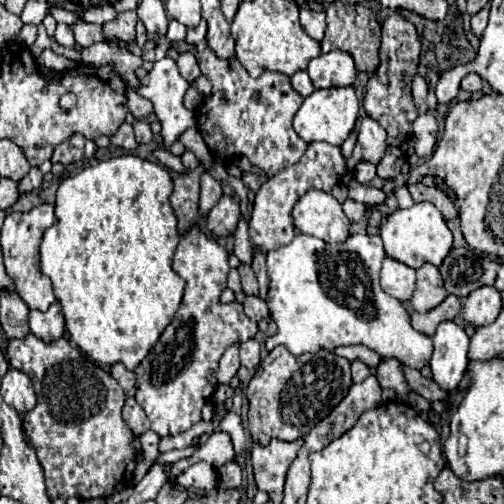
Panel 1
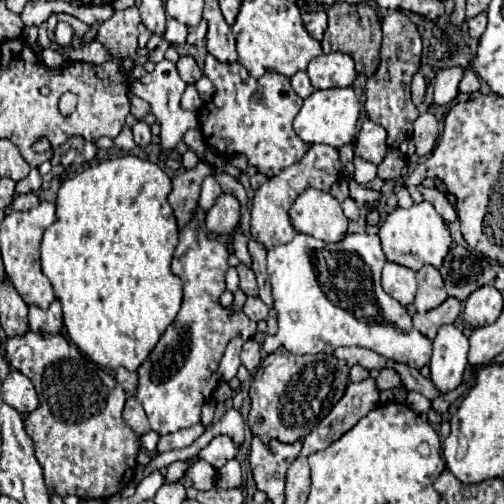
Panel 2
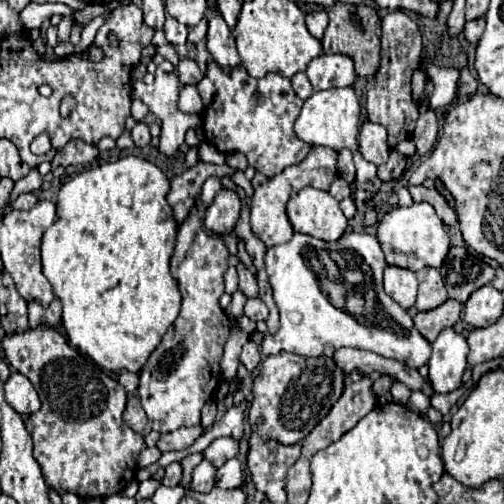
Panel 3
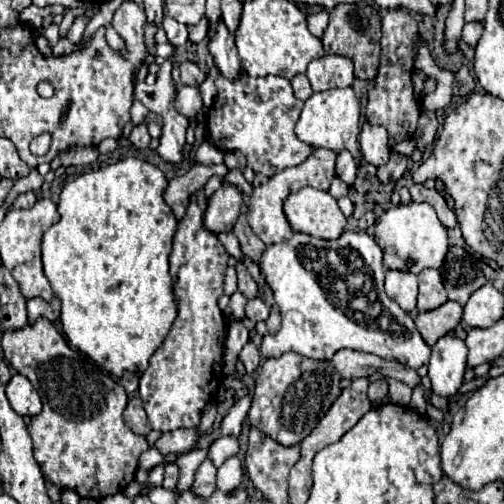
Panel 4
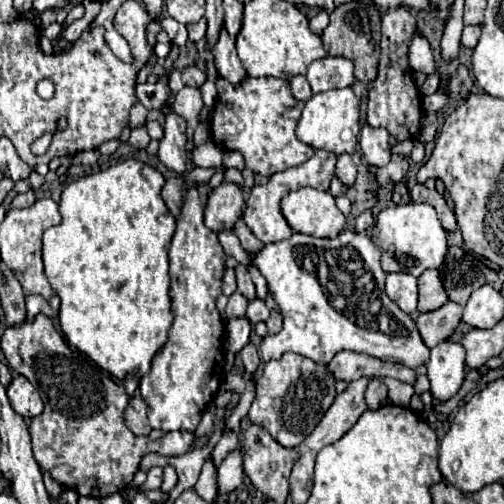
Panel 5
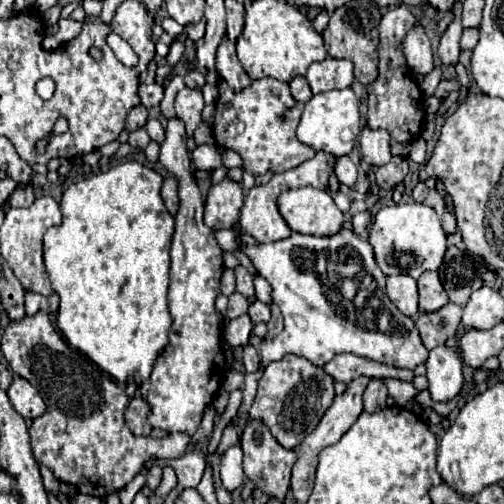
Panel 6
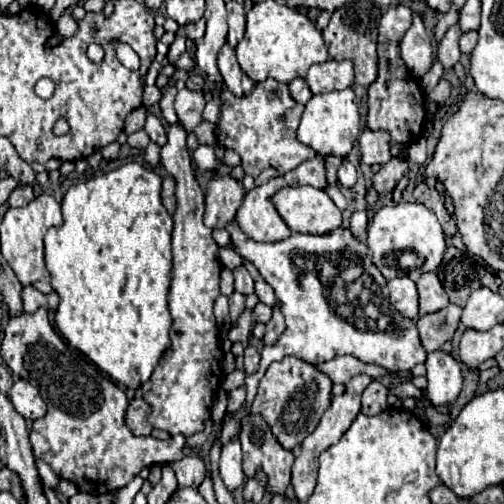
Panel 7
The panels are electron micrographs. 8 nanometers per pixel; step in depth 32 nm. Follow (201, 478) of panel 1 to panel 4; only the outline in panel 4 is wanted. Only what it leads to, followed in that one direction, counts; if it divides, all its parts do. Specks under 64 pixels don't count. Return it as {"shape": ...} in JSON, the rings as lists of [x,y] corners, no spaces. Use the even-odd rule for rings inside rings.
{"shape":[[[204,460],[202,466],[196,472],[196,480],[192,484],[192,490],[202,496],[202,498],[210,498],[216,490],[216,466],[212,464],[212,460]]]}

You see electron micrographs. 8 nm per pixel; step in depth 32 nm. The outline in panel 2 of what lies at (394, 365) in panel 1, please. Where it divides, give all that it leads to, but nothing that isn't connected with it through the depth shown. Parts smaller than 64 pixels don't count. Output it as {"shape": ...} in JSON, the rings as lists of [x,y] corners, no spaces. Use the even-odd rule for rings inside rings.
{"shape":[[[384,368],[384,370],[380,370],[380,374],[378,374],[378,378],[376,378],[376,388],[382,392],[382,390],[390,390],[390,388],[396,388],[396,386],[400,386],[402,382],[400,382],[400,376],[394,372],[394,370],[390,370],[390,368]]]}

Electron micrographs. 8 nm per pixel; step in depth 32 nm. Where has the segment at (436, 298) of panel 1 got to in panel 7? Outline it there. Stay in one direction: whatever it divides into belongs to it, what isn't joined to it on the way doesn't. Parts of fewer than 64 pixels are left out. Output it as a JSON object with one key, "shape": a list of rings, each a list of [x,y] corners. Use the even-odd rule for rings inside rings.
{"shape":[[[434,272],[422,274],[420,280],[416,282],[416,286],[418,286],[418,294],[420,294],[420,314],[422,316],[438,312],[440,308],[446,308],[450,304],[448,296]]]}

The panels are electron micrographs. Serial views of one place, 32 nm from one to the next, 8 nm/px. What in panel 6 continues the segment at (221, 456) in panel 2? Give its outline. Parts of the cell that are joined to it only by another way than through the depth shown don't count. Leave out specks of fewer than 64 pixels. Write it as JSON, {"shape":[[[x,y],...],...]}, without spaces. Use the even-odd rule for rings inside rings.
{"shape":[[[230,422],[222,434],[222,440],[218,444],[218,454],[222,454],[230,444],[236,444],[238,442],[238,428],[234,422]]]}

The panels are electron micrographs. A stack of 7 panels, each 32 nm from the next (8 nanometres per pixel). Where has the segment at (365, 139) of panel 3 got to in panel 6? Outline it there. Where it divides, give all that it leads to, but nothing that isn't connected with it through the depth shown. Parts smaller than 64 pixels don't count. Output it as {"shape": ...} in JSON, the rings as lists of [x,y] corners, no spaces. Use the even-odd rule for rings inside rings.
{"shape":[[[368,126],[359,135],[362,161],[369,166],[384,166],[390,162],[390,134],[386,130],[370,130]]]}

